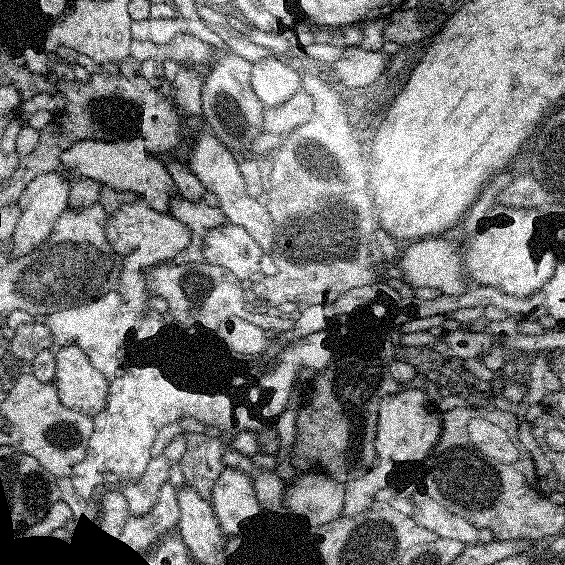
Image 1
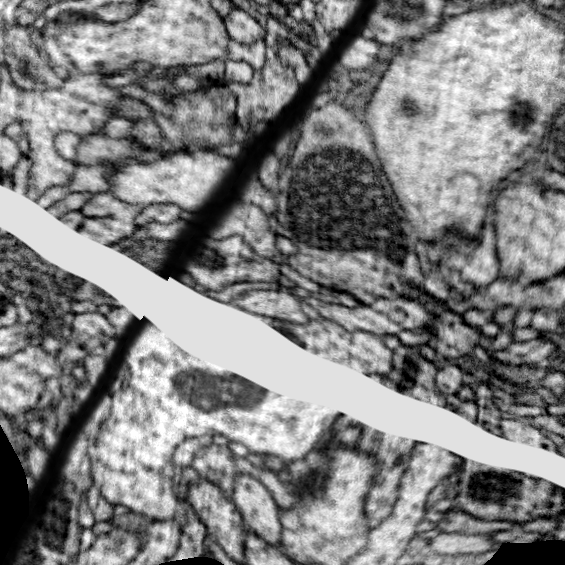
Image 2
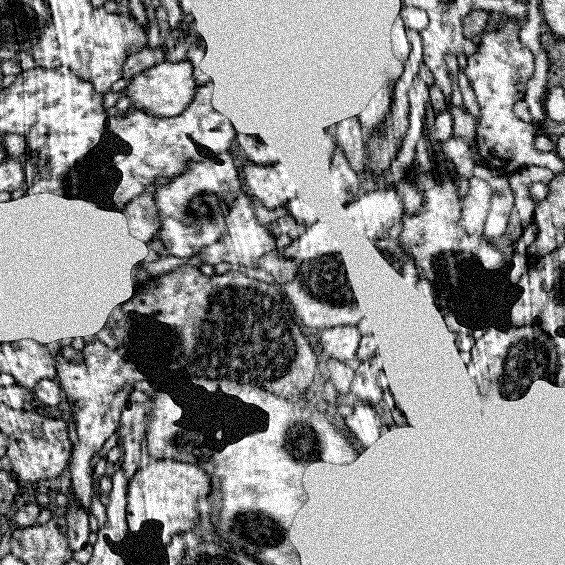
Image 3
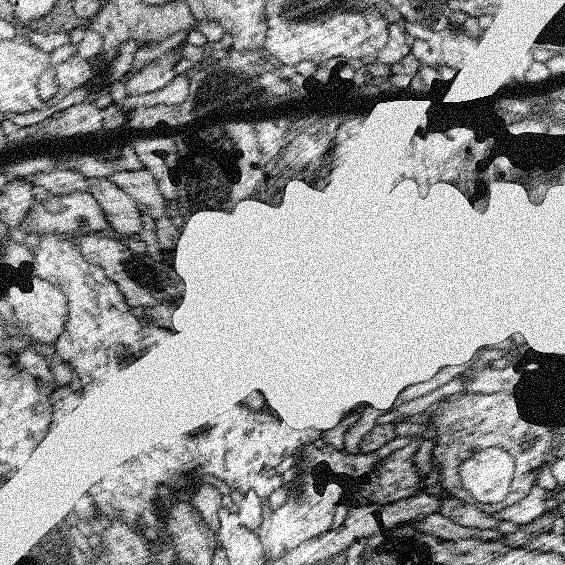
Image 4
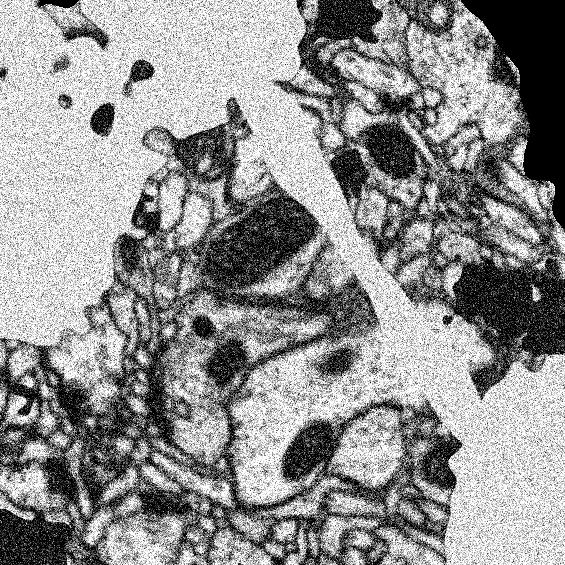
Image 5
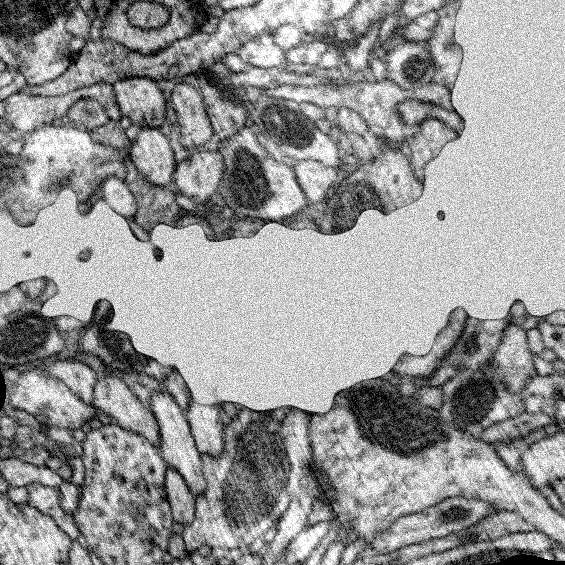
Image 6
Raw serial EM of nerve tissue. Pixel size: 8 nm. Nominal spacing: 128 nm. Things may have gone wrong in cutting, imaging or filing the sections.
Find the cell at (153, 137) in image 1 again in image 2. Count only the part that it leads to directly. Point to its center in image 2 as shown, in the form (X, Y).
(191, 184)

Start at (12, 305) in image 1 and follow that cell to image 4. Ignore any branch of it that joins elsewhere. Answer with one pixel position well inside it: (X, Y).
(80, 213)

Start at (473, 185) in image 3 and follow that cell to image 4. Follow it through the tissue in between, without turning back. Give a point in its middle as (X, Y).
(155, 75)

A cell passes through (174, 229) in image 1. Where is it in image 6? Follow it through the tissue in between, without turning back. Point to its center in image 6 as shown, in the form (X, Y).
(153, 154)

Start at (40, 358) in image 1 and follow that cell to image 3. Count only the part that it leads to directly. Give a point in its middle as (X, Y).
(133, 65)

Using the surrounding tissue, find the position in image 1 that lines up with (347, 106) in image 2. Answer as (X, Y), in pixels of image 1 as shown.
(348, 128)

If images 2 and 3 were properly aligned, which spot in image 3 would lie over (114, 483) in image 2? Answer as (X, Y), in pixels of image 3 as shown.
(24, 86)

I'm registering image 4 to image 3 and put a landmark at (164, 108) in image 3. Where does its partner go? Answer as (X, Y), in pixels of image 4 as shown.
(59, 314)

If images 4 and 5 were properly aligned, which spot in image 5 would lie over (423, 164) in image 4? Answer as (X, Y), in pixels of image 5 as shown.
(374, 387)

